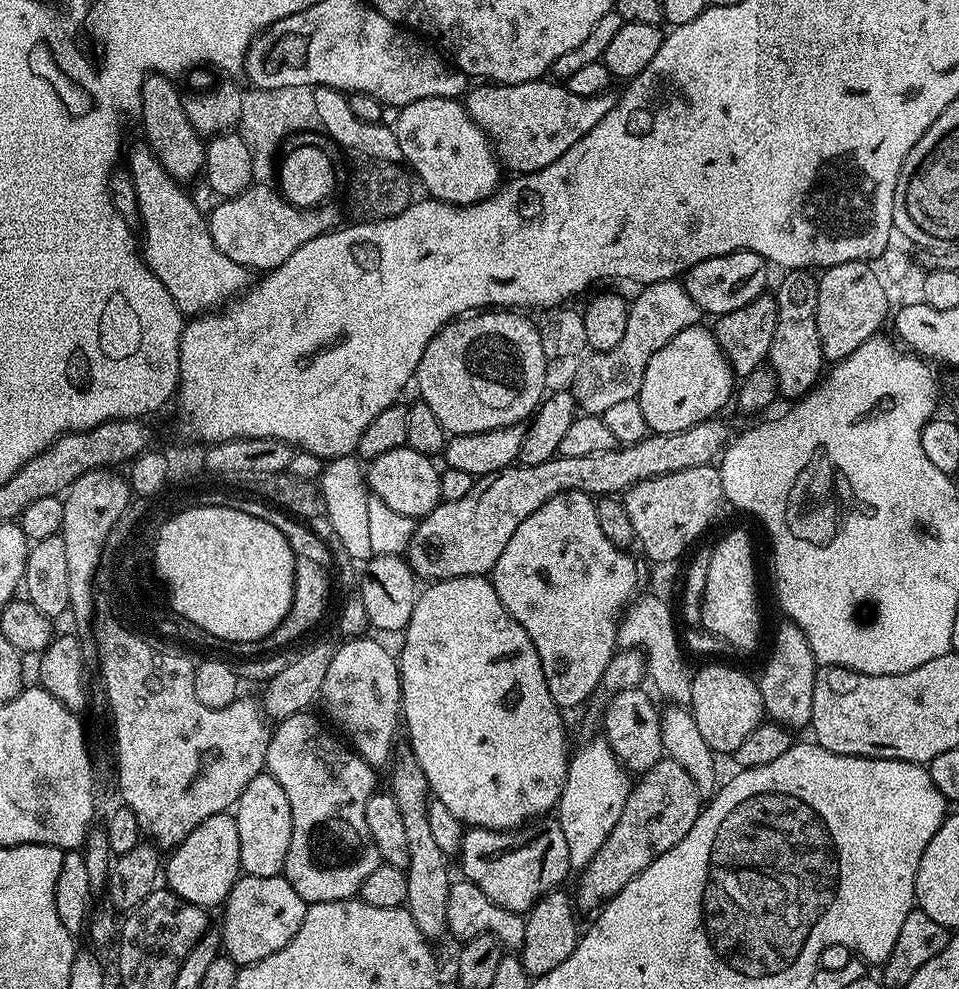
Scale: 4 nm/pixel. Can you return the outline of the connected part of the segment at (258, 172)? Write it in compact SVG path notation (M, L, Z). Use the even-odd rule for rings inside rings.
M282 86L245 91L236 130L250 151L253 183L271 185L275 181L278 174L276 152L284 138L318 127L318 110L315 107L313 87Z

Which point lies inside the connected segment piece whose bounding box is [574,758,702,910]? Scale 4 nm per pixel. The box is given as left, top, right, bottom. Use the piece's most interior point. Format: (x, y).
(659, 810)

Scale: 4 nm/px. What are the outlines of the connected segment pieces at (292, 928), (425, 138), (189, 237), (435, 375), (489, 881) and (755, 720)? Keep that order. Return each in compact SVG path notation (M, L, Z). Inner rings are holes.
M282 874L270 878L241 875L230 890L228 899L222 905L224 928L222 927L222 952L238 966L253 964L262 958L270 958L282 950L298 934L302 918L306 918L308 905L290 886Z
M422 98L418 102L405 104L394 121L394 131L404 155L403 163L411 169L417 181L420 179L424 183L424 188L428 191L425 193L431 199L447 204L477 204L500 187L502 165L496 149L488 135L472 121L467 107L459 99Z
M147 146L136 148L129 154L126 170L134 182L134 194L138 194L140 224L142 229L144 228L144 240L142 236L144 261L148 264L148 269L156 275L158 282L162 282L162 286L170 290L170 298L174 298L174 302L185 317L195 318L201 314L211 313L233 298L239 297L249 287L249 269L226 258L226 254L222 254L222 250L214 246L214 238L208 229L205 213L200 213L199 206L188 197L188 192L184 189L187 187L164 169L162 162Z
M480 310L453 319L428 343L416 367L414 388L420 391L423 404L434 410L434 418L442 422L445 433L461 436L523 425L540 407L549 359L543 352L541 329L524 316L516 310Z
M537 818L507 830L469 827L461 838L459 860L463 879L478 886L490 902L521 914L529 912L546 893L559 889L570 873L566 834L556 818Z
M708 662L705 668L695 669L690 711L713 753L734 754L765 719L766 713L759 683L753 677L751 680L742 669L724 663L728 662Z

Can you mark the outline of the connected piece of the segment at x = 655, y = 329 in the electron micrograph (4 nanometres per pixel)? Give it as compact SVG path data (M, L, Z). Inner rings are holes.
M679 279L654 282L637 292L640 293L636 301L632 300L628 309L626 332L622 340L613 349L593 351L589 360L579 365L570 391L581 413L602 414L617 402L637 399L650 358L654 358L654 354L658 354L658 350L662 350L662 346L666 346L674 334L682 334L682 330L701 323L702 313L698 302L690 298Z

